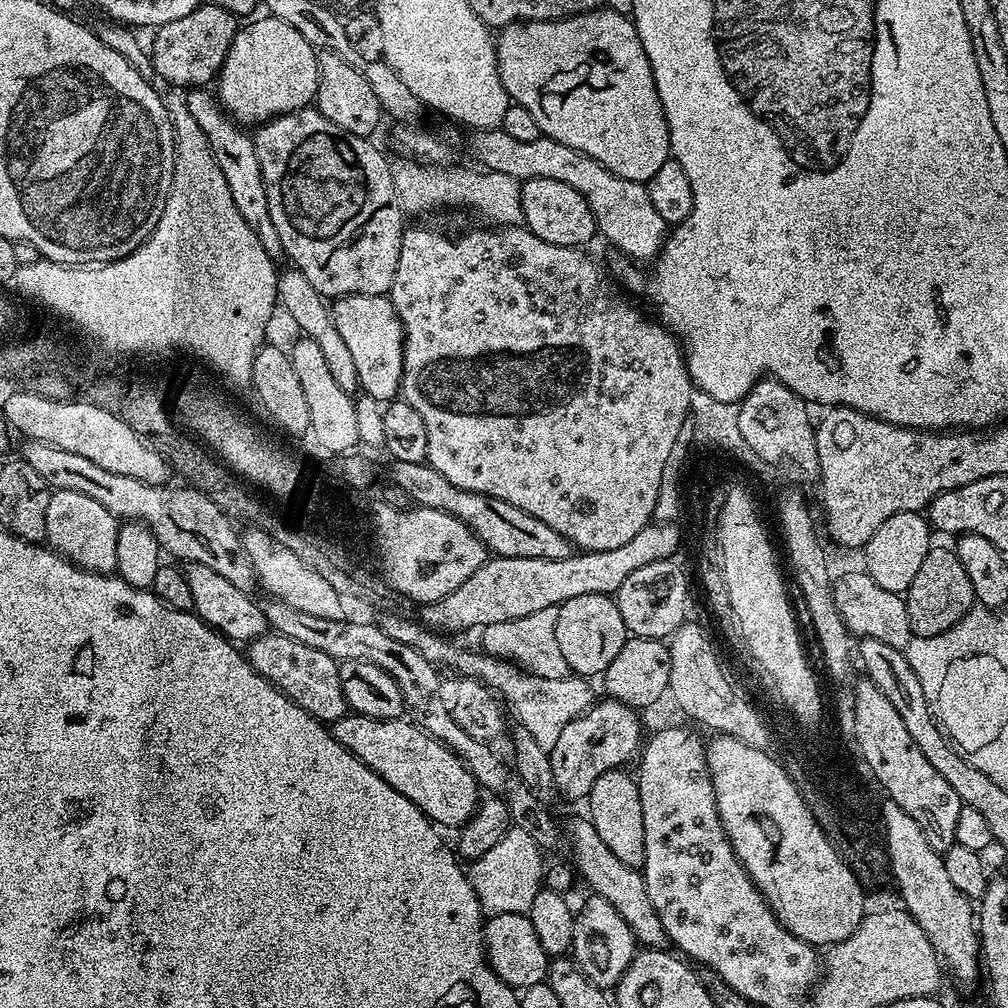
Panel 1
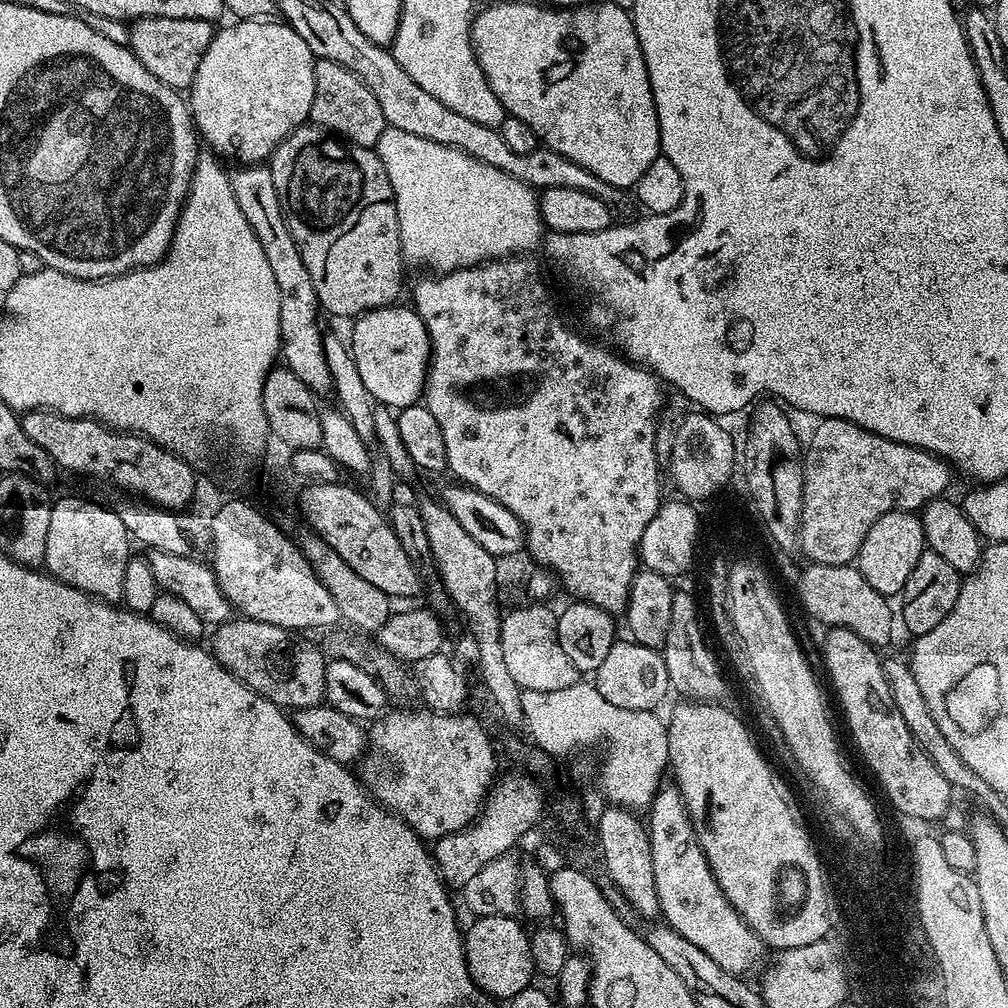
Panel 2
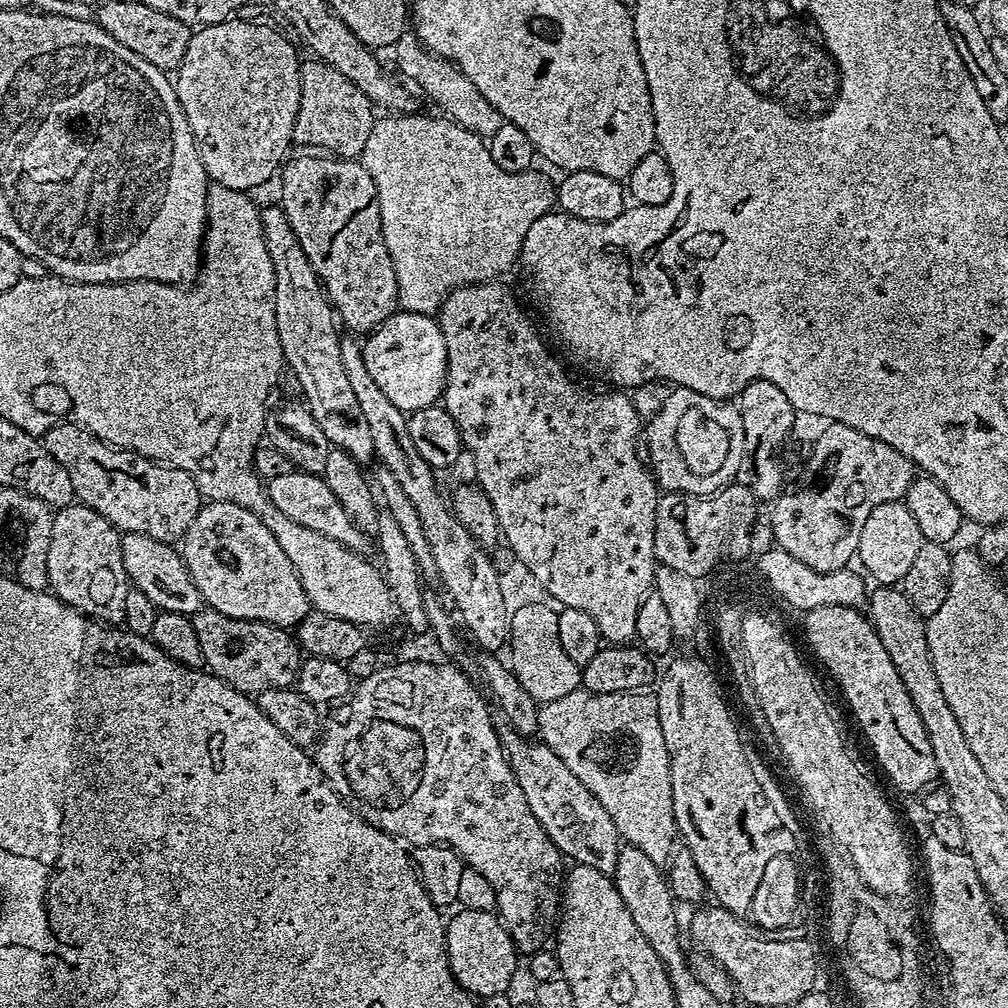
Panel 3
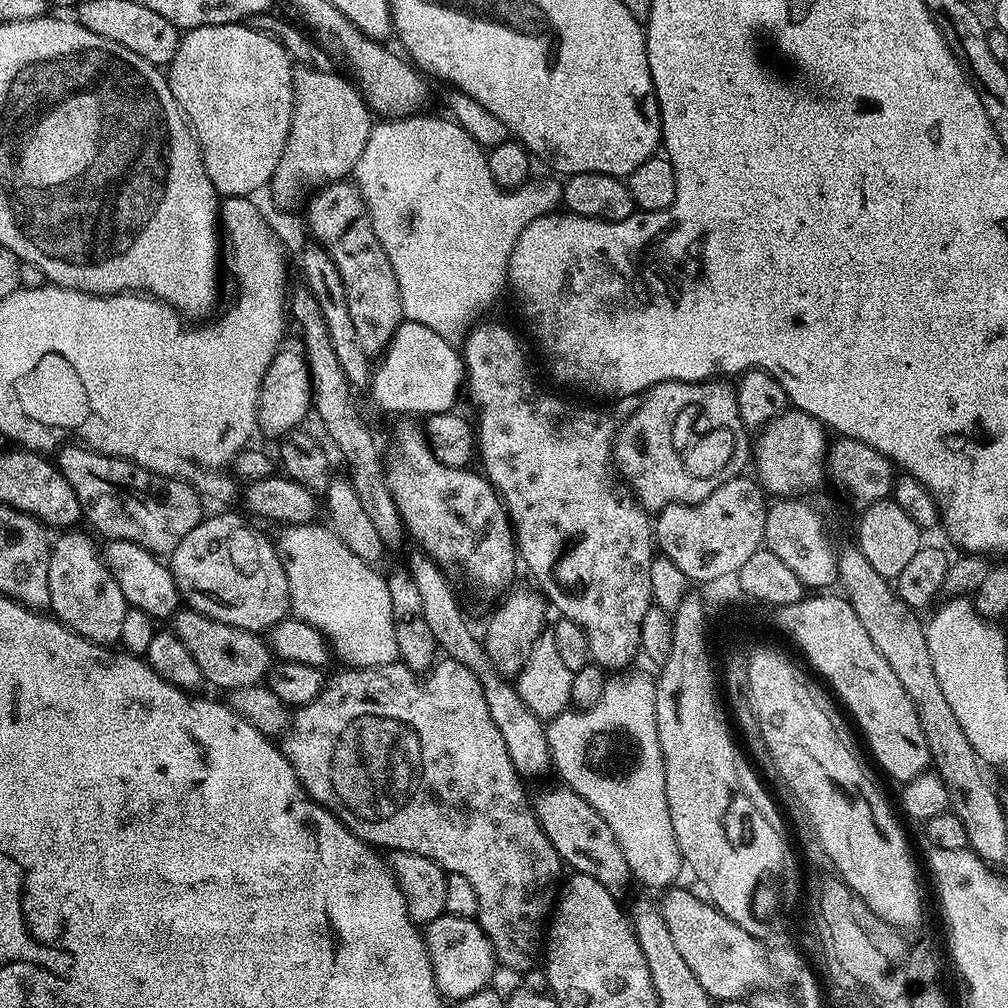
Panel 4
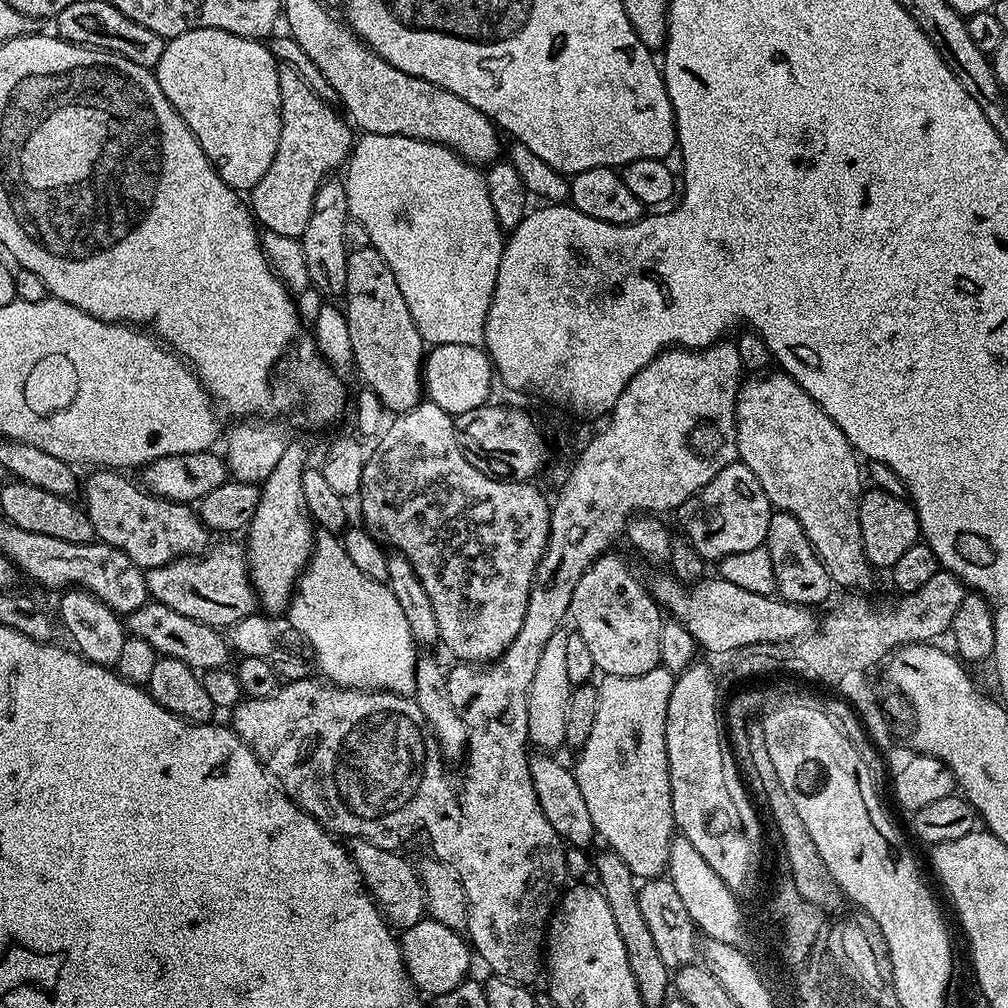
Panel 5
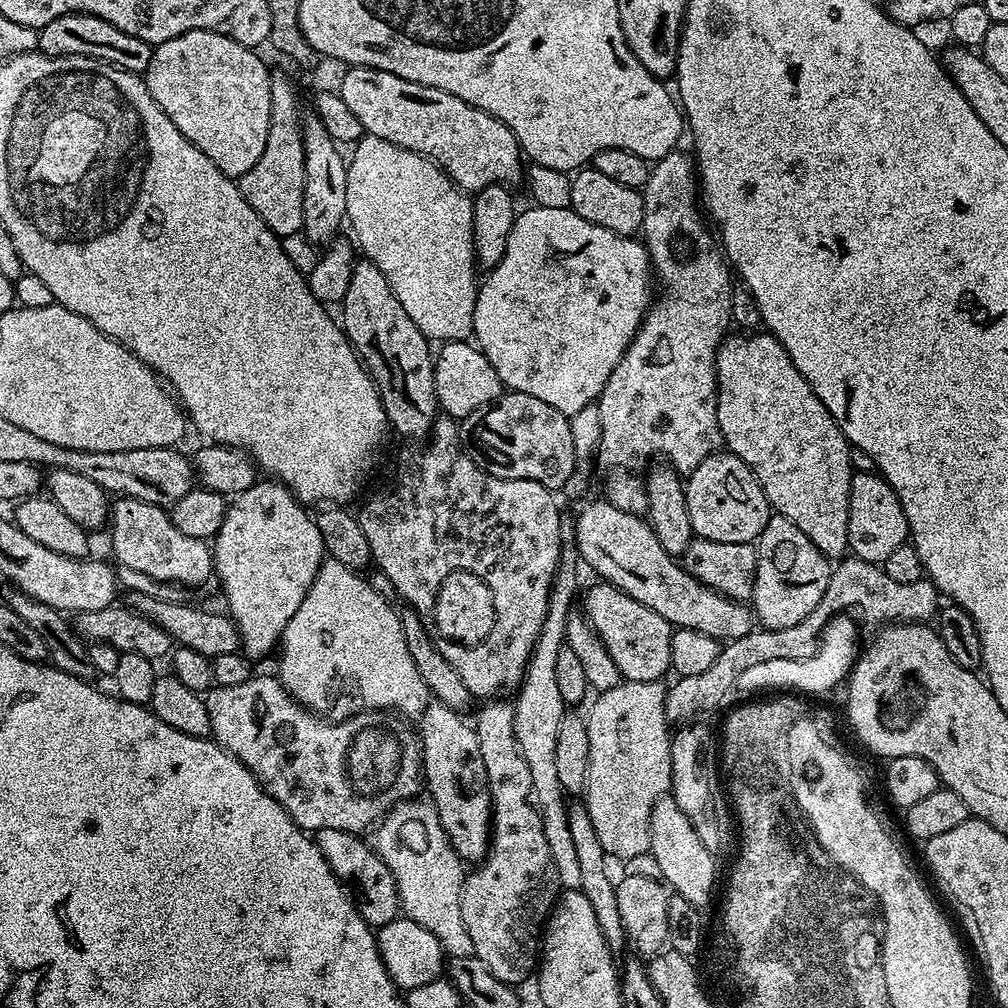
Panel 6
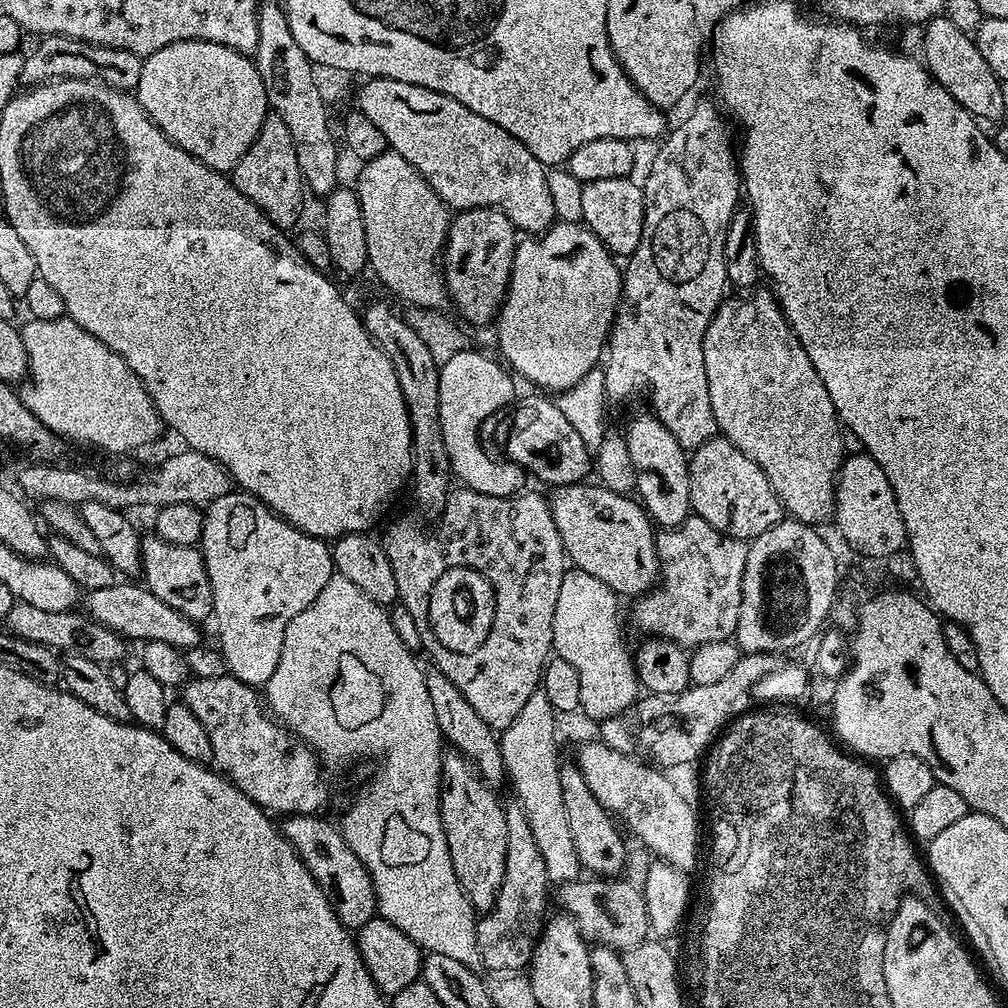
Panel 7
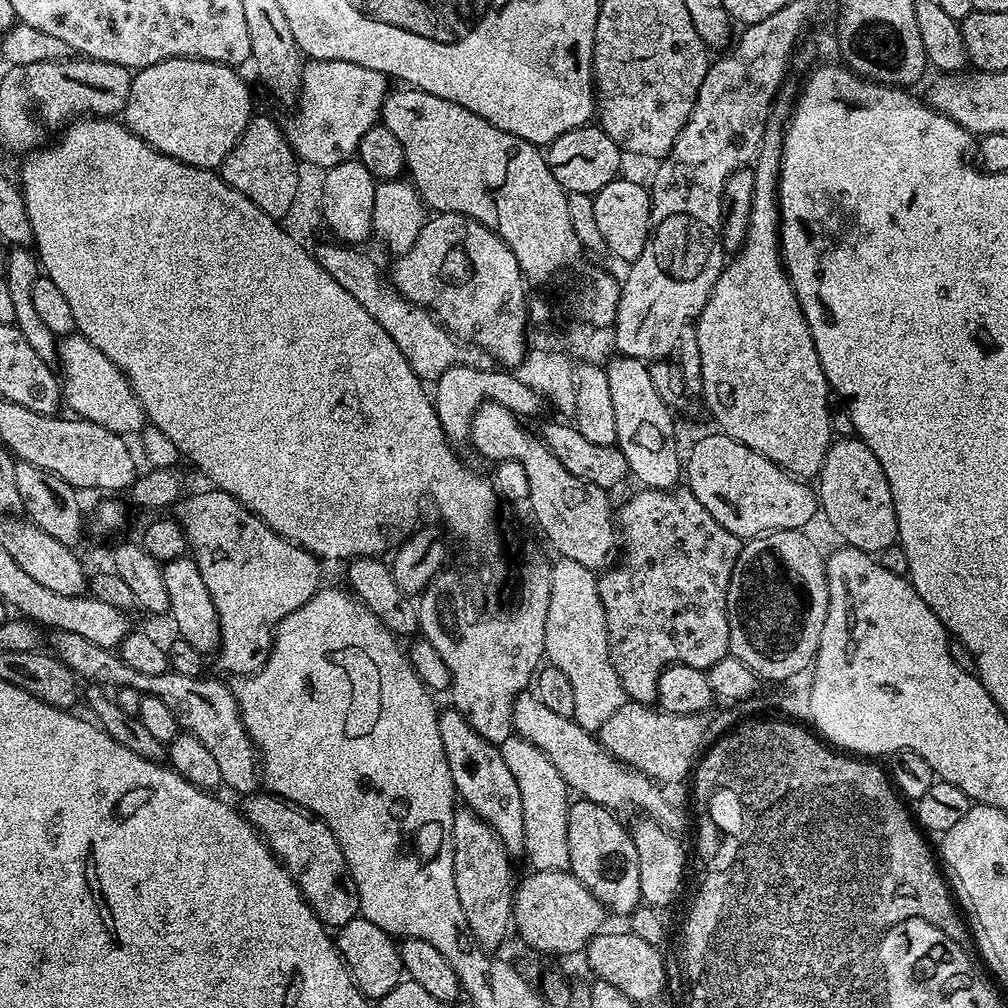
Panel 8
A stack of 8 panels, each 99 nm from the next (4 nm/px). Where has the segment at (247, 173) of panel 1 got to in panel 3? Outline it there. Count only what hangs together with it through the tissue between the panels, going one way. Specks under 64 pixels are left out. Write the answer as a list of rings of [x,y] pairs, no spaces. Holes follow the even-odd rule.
[[[279,206],[261,207],[260,221],[264,231],[266,250],[270,250],[270,262],[274,265],[274,278],[276,279],[274,318],[278,330],[278,342],[284,351],[287,371],[289,373],[292,371],[296,375],[296,380],[300,383],[301,390],[304,391],[303,403],[310,410],[314,422],[322,426],[322,434],[326,434],[329,445],[350,454],[350,458],[354,458],[362,466],[368,466],[368,463],[373,463],[376,455],[374,441],[370,438],[370,425],[366,422],[361,408],[358,407],[358,397],[354,395],[354,389],[350,387],[350,382],[346,379],[346,369],[342,367],[342,350],[340,349],[342,332],[338,327],[337,313],[332,303],[328,301],[328,293],[320,283],[314,266],[310,266],[310,258],[306,258],[306,250],[302,250],[298,242],[298,234],[294,234],[284,209]]]

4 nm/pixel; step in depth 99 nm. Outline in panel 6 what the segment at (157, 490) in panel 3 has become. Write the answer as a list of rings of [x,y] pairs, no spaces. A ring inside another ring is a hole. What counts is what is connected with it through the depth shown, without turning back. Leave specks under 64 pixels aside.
[[[120,498],[111,505],[110,508],[110,529],[112,528],[112,552],[116,557],[114,558],[116,564],[125,563],[130,566],[131,570],[138,570],[141,574],[148,574],[150,578],[156,579],[160,583],[177,584],[188,588],[200,588],[208,579],[213,579],[214,576],[214,561],[212,559],[212,548],[209,541],[199,540],[198,538],[190,538],[190,534],[182,534],[182,530],[178,530],[178,526],[174,526],[171,515],[165,509],[158,507],[156,504],[150,502],[142,502],[141,500],[130,500],[127,498]]]

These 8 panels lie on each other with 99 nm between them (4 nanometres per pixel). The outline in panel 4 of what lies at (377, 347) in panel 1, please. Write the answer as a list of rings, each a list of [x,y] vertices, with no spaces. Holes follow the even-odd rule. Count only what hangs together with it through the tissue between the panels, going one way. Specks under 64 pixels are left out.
[[[404,320],[388,346],[383,364],[370,381],[370,393],[388,412],[435,414],[457,407],[460,387],[466,384],[466,363],[457,345],[413,320]]]

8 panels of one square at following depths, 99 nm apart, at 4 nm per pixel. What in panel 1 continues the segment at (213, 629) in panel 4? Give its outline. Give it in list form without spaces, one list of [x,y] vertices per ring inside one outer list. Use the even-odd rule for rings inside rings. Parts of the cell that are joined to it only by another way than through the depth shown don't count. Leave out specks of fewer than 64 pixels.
[[[269,630],[247,645],[246,655],[259,676],[270,681],[279,692],[285,692],[314,719],[331,726],[338,718],[349,715],[350,709],[340,682],[340,665],[330,658],[330,654],[322,654],[322,650],[314,650],[314,646],[294,642],[294,638]]]

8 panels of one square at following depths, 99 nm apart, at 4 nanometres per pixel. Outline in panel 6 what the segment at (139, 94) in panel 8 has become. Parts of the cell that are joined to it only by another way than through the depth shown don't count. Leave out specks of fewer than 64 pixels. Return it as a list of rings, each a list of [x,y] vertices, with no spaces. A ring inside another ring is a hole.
[[[194,30],[182,34],[178,38],[170,38],[166,42],[155,45],[152,49],[152,61],[148,71],[143,73],[148,83],[150,94],[158,106],[178,126],[181,134],[187,138],[222,174],[239,178],[262,158],[262,150],[266,150],[266,134],[270,134],[270,82],[272,72],[260,61],[259,51],[242,46],[229,36],[206,30]]]

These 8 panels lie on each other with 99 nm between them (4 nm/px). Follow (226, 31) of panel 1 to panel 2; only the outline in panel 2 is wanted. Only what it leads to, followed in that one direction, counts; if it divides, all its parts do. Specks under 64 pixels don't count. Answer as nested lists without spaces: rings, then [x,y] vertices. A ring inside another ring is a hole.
[[[143,16],[141,20],[133,20],[130,24],[130,47],[133,54],[166,86],[177,90],[191,89],[192,79],[198,70],[198,62],[210,46],[214,24],[211,20],[195,20],[194,18],[158,18]]]

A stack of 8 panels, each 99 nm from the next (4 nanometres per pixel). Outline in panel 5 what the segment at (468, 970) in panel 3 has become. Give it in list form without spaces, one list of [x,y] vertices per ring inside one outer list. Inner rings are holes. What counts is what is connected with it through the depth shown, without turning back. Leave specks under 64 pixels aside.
[[[425,918],[403,929],[399,942],[408,976],[425,997],[435,998],[446,994],[469,979],[468,967],[474,961],[474,952],[469,941],[457,929]]]

